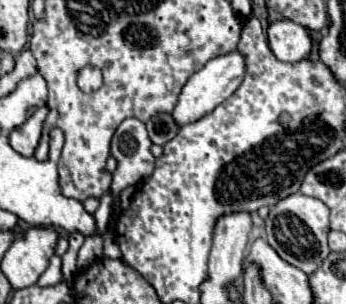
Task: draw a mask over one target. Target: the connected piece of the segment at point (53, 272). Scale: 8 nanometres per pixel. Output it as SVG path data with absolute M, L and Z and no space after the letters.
M54 255L54 257L50 259L48 269L40 275L40 279L36 281L36 285L40 285L40 287L50 287L50 285L62 283L62 281L64 281L64 275L62 275L60 267L62 267L62 261L60 261L58 255Z

